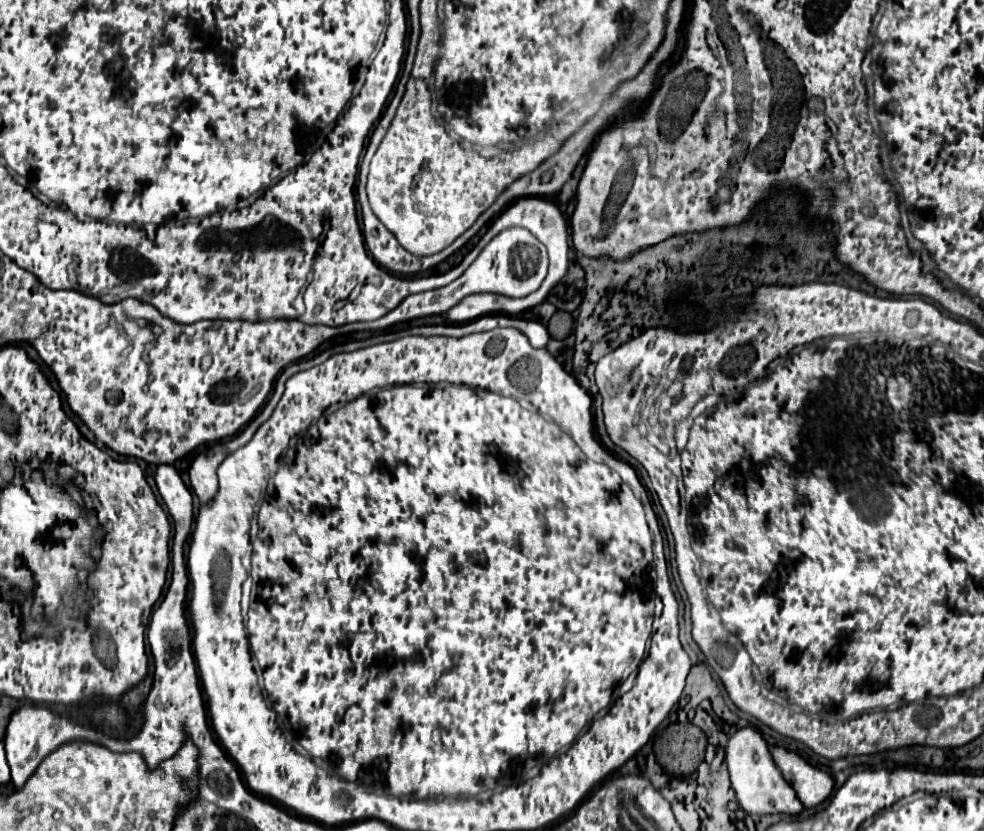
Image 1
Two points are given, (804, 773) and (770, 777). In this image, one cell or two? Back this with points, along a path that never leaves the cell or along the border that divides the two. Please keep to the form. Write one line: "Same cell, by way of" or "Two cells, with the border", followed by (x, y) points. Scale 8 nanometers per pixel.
Two cells, with the border (769, 747), (772, 758), (779, 768), (781, 775), (794, 789), (798, 800), (802, 802), (805, 808)

